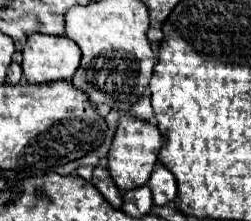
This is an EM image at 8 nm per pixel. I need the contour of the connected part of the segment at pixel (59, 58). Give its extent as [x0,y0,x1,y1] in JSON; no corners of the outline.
[23,33,81,83]

